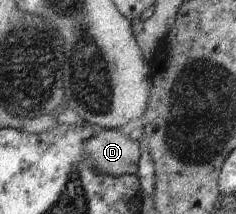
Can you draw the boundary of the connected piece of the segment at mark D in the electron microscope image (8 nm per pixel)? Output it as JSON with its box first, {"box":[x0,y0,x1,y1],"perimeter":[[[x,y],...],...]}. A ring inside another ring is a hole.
{"box":[85,129,142,177],"perimeter":[[[105,129],[85,141],[92,165],[98,173],[120,177],[135,175],[142,146],[119,129]]]}

